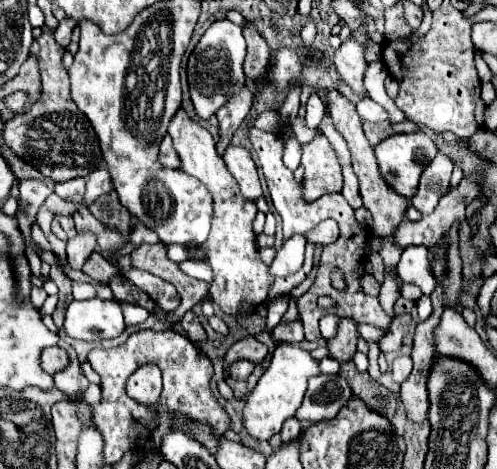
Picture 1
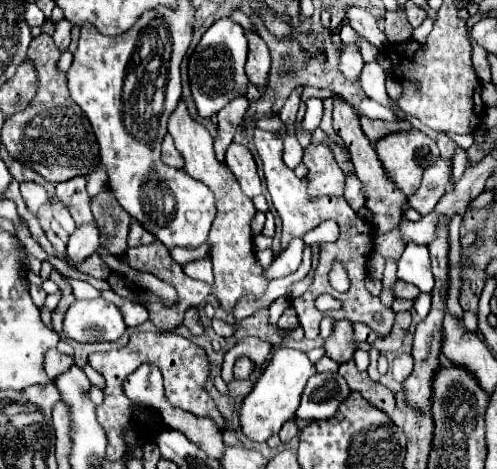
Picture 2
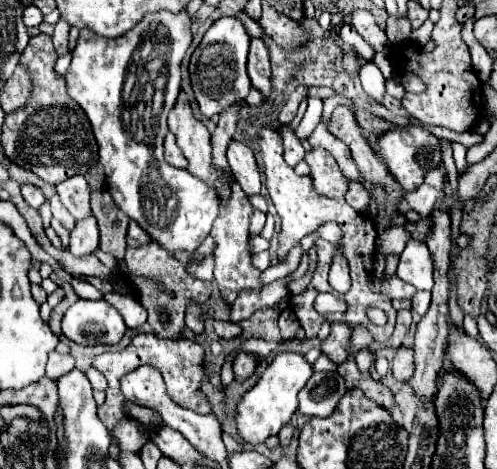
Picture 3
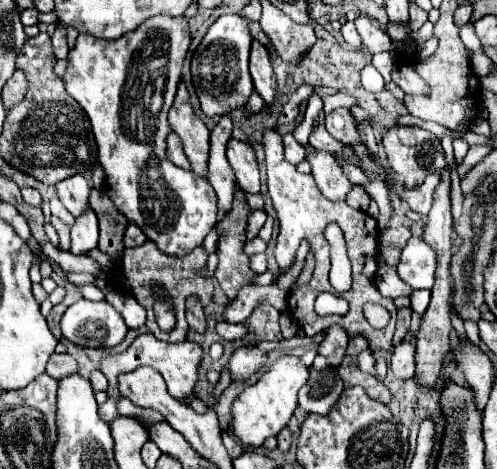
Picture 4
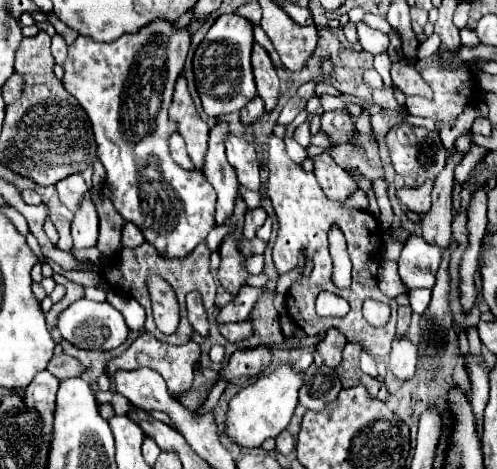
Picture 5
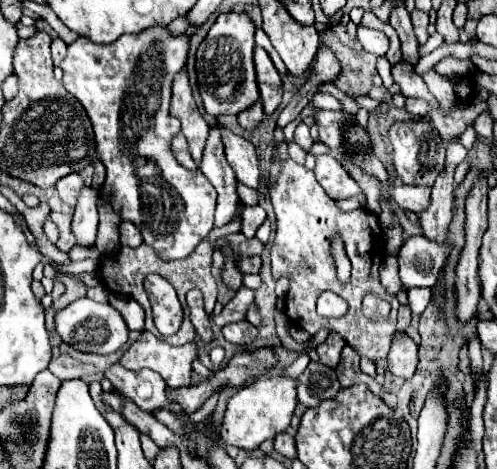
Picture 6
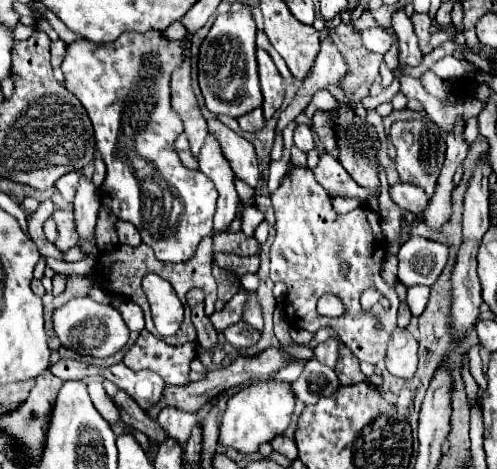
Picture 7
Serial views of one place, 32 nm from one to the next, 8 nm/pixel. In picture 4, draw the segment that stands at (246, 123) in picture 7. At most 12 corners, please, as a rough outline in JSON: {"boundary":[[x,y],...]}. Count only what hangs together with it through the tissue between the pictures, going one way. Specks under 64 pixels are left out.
{"boundary":[[254,92],[244,106],[244,114],[252,116],[264,108],[264,100]]}

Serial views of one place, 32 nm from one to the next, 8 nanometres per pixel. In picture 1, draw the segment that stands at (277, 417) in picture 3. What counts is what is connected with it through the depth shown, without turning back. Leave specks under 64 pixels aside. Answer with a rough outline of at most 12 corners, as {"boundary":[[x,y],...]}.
{"boundary":[[278,344],[246,398],[246,432],[278,434],[300,408],[310,352]]}

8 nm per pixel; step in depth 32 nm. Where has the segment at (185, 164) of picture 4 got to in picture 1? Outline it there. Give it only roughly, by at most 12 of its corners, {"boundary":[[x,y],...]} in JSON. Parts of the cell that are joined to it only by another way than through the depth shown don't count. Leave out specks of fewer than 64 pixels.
{"boundary":[[166,134],[160,144],[160,162],[166,168],[180,168],[180,158]]}

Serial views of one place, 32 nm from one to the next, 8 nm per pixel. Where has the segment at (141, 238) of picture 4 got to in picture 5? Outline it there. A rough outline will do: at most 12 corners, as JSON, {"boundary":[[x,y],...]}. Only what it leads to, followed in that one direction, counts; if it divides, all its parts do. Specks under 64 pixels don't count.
{"boundary":[[126,222],[122,246],[136,248],[144,242],[142,232]]}

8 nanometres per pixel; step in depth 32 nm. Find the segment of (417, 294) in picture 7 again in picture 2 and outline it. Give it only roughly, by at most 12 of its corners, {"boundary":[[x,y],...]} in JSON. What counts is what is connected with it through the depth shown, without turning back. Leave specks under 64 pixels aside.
{"boundary":[[430,294],[414,298],[414,310],[422,318],[430,312]]}

